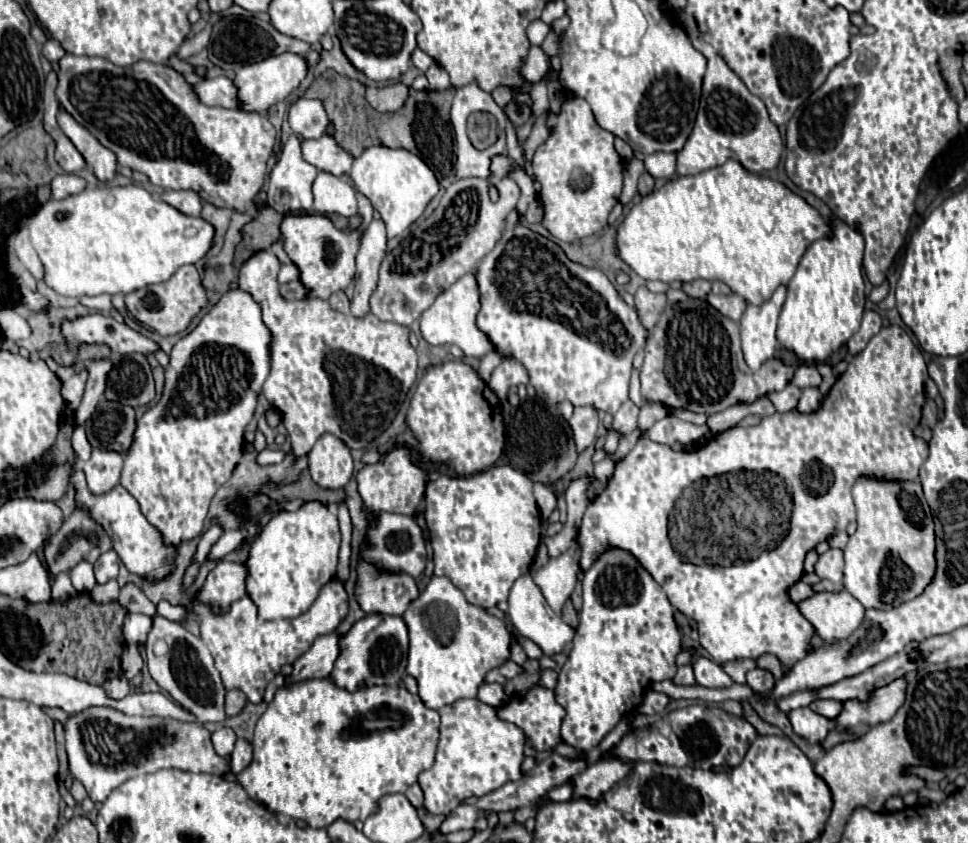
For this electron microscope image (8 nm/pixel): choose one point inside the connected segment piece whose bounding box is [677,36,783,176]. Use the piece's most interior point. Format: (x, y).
(731, 123)

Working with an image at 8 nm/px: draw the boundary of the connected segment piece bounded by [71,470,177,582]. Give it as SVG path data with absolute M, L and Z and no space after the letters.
M75 470L71 476L71 484L77 488L77 504L87 508L91 512L91 516L107 530L113 548L117 552L117 556L121 558L121 562L125 564L125 568L131 574L137 574L149 582L159 582L163 578L167 578L173 570L175 570L175 546L167 546L163 542L163 536L159 534L159 530L155 530L155 526L151 526L147 522L147 518L143 516L143 512L139 510L137 500L121 486L117 484L111 492L95 496L87 490L85 484L85 476L81 470Z

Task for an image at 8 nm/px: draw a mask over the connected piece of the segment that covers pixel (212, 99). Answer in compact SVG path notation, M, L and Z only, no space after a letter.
M217 76L213 80L201 80L191 86L195 96L205 106L223 106L223 108L239 108L237 90L233 82L225 76Z

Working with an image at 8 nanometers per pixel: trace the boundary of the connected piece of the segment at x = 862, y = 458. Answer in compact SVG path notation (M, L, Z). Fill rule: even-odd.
M887 326L887 328L881 328L879 334L875 334L875 336L869 340L867 348L865 348L861 354L857 354L857 356L853 356L853 358L849 360L849 366L847 366L845 374L841 374L841 376L837 378L837 382L833 384L831 392L829 392L827 398L823 400L823 406L821 406L817 412L799 412L797 408L795 411L798 412L785 412L785 414L779 414L779 412L777 412L777 414L773 414L773 416L763 418L761 424L755 426L755 428L741 428L741 426L737 426L737 428L725 430L725 432L713 436L705 446L701 446L701 448L697 448L697 450L691 450L691 452L685 452L685 450L673 452L669 446L651 442L649 438L639 438L639 442L635 444L635 448L633 448L623 460L617 462L615 472L613 472L613 476L611 476L611 480L609 480L605 492L603 492L595 502L591 502L591 504L587 506L587 510L585 510L585 516L583 516L579 534L577 534L577 542L579 542L581 548L583 548L581 568L587 570L587 568L593 564L593 560L595 560L601 552L605 552L607 548L611 548L611 546L623 548L623 550L631 552L631 554L643 564L643 568L649 570L649 574L661 584L661 588L663 588L663 592L667 594L669 602L671 602L679 612L683 612L683 614L689 616L689 618L695 618L695 622L697 622L697 626L699 626L699 644L711 654L711 658L713 658L717 664L725 664L725 662L739 660L739 658L757 660L757 658L763 656L763 654L773 654L773 656L777 656L777 658L783 662L785 668L791 668L795 662L803 660L803 658L811 652L811 638L813 638L813 634L815 634L815 628L803 618L799 606L789 598L789 588L795 586L795 584L801 580L801 576L805 574L803 564L805 564L807 552L813 550L819 542L827 540L835 530L845 530L847 524L855 520L855 504L853 504L853 500L851 500L851 486L853 486L853 482L855 482L859 476L877 476L877 478L885 478L885 480L903 480L903 482L905 482L905 480L917 480L919 468L921 468L921 464L923 464L925 458L927 458L927 442L915 438L915 434L913 434L913 428L919 424L921 408L923 408L923 402L925 402L925 396L923 396L925 380L927 380L927 364L925 364L925 360L923 360L921 350L913 344L913 340L909 338L909 334L907 334L901 326ZM903 412L913 414L913 416L911 416L911 418L905 418ZM821 494L825 494L825 496L823 496L823 498L825 498L823 504L819 504ZM747 508L749 508L749 514L765 514L767 510L773 510L773 512L779 516L779 520L781 520L781 540L783 540L783 534L787 534L787 536L785 536L783 542L779 542L779 546L775 546L775 550L771 550L771 552L767 552L767 554L761 554L759 558L755 558L755 560L751 560L751 562L745 562L745 564L739 564L739 566L729 566L729 568L723 568L723 566L691 566L691 562L679 562L679 558L675 558L675 552L679 554L679 546L685 548L687 544L695 544L695 542L699 542L699 546L701 546L701 542L705 540L705 550L707 550L707 522L719 522L719 516L721 516L723 510L739 510L739 512L745 510L745 512L747 512Z

